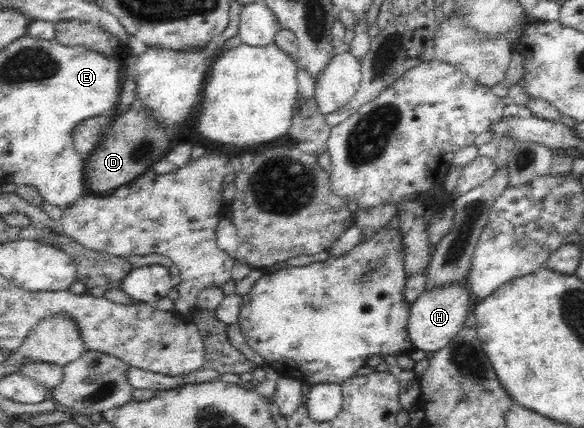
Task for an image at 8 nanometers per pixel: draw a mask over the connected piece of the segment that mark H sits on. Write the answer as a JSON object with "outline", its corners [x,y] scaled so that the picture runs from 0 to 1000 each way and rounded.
{"outline":[[[798,654],[728,678],[702,713],[697,778],[704,808],[723,822],[750,822],[767,808],[779,780],[795,764],[798,734],[812,717],[812,701],[800,675]]]}

